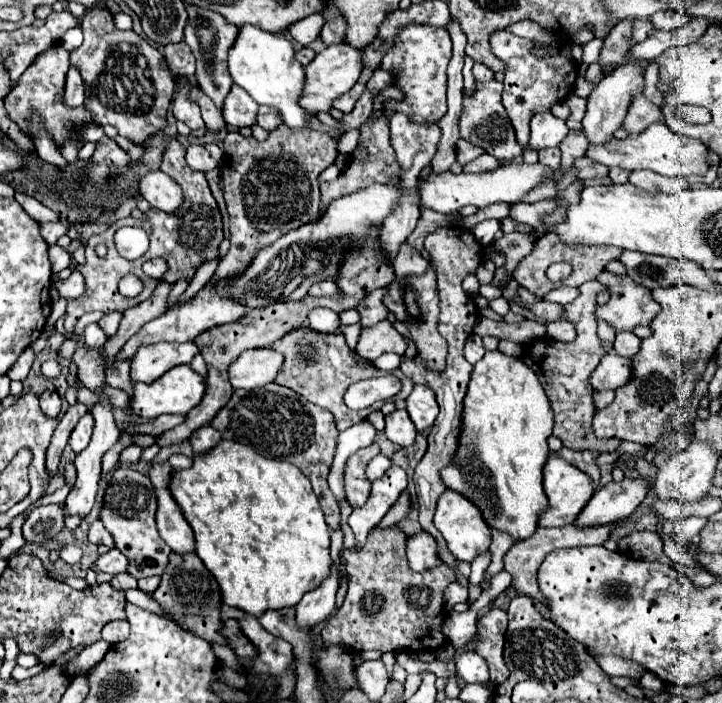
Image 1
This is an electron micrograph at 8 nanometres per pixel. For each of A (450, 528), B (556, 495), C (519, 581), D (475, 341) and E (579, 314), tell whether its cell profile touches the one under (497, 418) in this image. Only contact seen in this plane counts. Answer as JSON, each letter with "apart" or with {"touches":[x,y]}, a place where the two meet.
{"A":{"touches":[473,504]},"B":{"touches":[543,492]},"C":{"touches":[528,536]},"D":{"touches":[480,358]},"E":{"touches":[546,395]}}

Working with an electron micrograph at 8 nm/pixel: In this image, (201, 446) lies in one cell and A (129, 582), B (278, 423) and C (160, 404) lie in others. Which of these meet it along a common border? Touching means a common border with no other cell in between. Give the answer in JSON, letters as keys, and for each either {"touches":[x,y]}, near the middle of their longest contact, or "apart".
{"A":"apart","B":{"touches":[217,430]},"C":"apart"}

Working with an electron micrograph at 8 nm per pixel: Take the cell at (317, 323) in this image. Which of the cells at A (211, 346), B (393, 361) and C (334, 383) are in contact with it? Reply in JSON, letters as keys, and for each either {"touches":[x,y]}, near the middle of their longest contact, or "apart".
{"A":{"touches":[309,313]},"B":"apart","C":{"touches":[320,332]}}

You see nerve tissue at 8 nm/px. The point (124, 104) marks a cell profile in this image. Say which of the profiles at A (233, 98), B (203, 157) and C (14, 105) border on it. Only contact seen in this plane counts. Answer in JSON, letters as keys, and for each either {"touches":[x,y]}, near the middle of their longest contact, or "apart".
{"A":"apart","B":"apart","C":{"touches":[89,112]}}

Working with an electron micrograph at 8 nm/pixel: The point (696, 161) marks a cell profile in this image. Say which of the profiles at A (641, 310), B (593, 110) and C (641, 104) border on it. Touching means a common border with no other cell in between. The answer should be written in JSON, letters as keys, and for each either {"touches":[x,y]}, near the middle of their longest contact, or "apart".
{"A":"apart","B":{"touches":[601,143]},"C":{"touches":[647,127]}}

